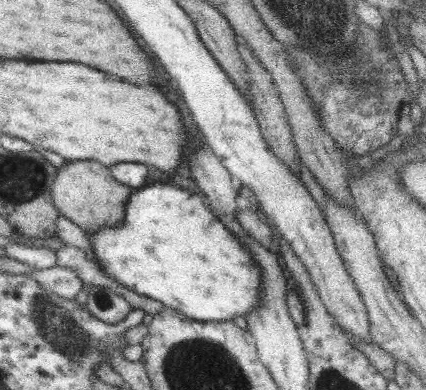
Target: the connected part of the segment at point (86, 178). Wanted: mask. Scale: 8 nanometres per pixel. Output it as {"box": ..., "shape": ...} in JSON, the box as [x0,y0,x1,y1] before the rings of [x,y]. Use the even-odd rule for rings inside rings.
{"box":[51,160,134,233],"shape":[[[95,160],[67,161],[57,167],[51,188],[55,209],[87,233],[113,227],[123,221],[124,207],[134,190],[113,179],[110,169]]]}

